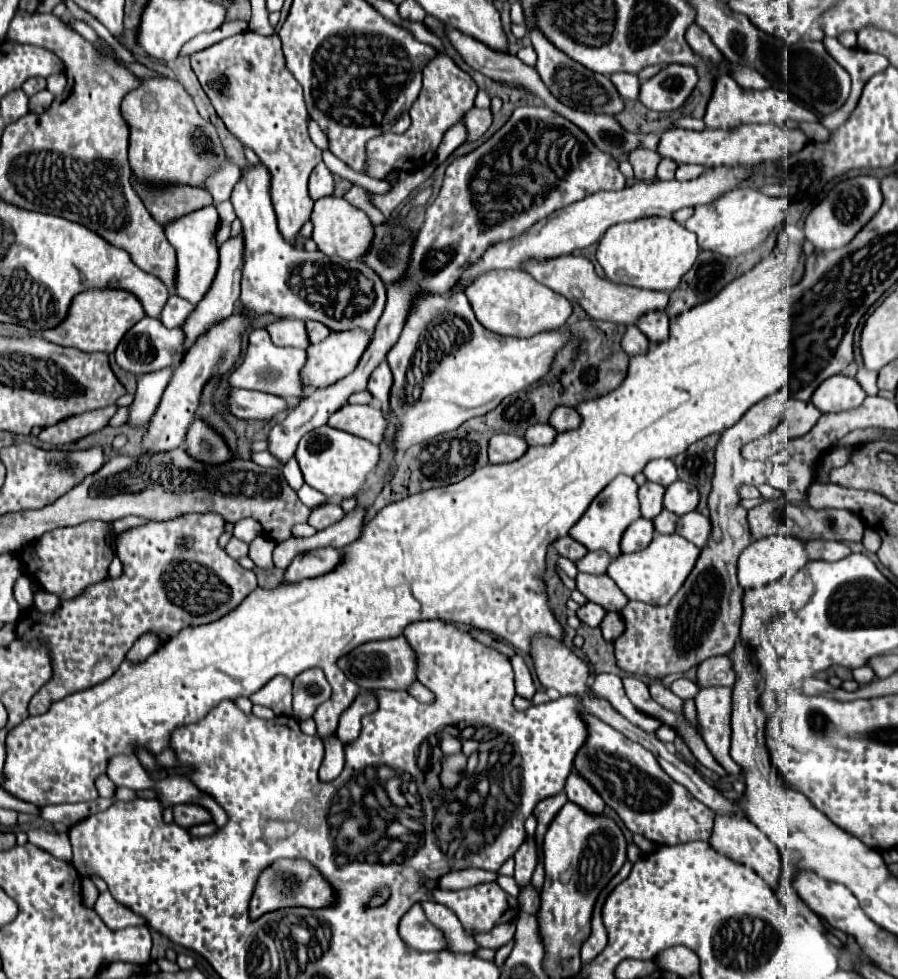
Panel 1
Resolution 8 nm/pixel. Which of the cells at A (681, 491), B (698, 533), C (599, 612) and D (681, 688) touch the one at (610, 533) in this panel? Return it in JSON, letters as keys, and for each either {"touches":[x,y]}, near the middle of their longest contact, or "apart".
{"A":"apart","B":"apart","C":"apart","D":"apart"}

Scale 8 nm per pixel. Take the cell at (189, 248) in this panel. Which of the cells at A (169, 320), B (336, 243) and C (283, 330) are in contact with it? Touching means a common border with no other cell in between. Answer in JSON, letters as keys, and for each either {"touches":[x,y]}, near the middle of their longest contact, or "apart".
{"A":{"touches":[184,299]},"B":"apart","C":"apart"}

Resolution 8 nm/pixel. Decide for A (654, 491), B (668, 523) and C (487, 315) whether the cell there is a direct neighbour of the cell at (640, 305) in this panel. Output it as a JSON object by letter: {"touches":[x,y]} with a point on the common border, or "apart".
{"A":"apart","B":"apart","C":{"touches":[549,287]}}

